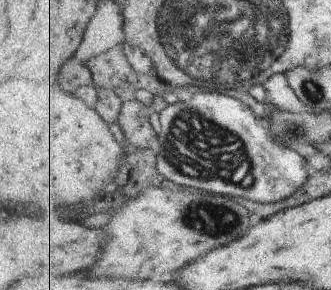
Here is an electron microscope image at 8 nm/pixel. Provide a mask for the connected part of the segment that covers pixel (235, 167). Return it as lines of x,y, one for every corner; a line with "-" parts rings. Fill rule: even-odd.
194,89
183,102
168,104
159,119
158,172
181,186
275,203
302,188
311,173
305,158
291,147
279,144
265,119
235,97
-
235,174
244,176
240,184
233,180

